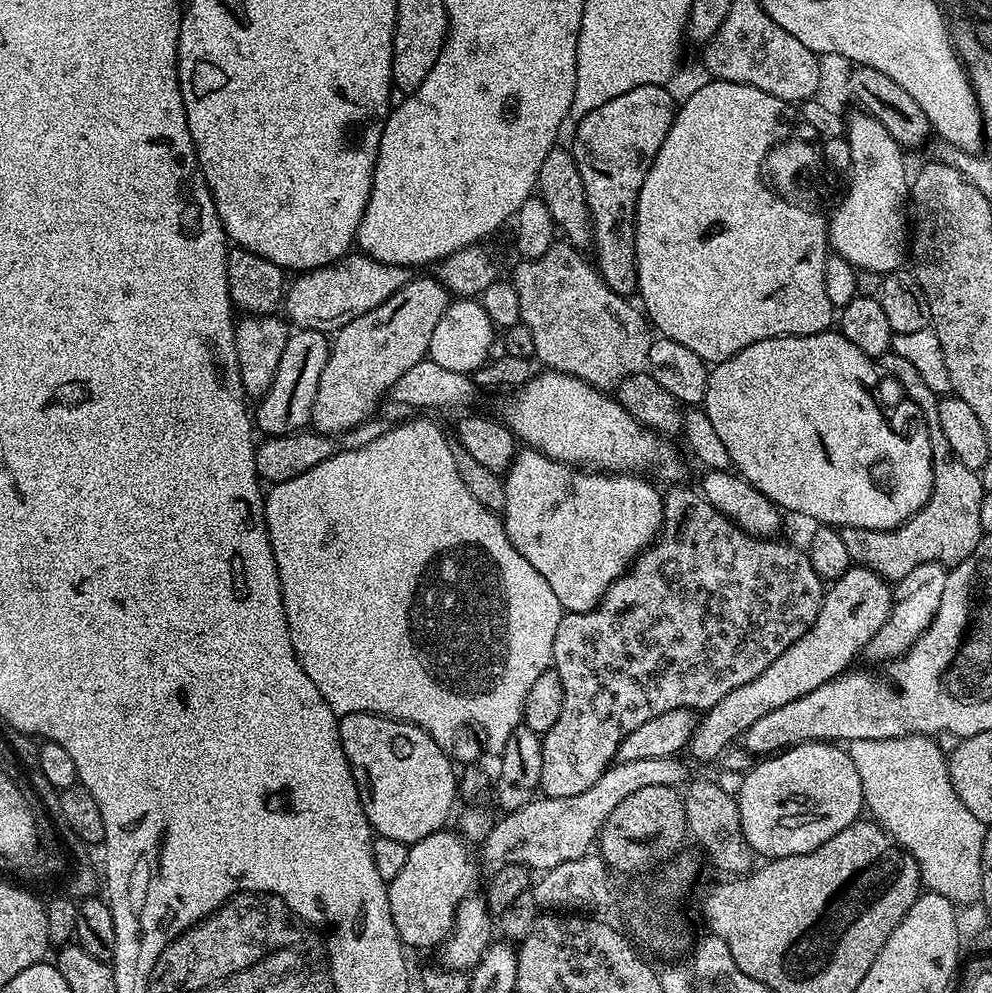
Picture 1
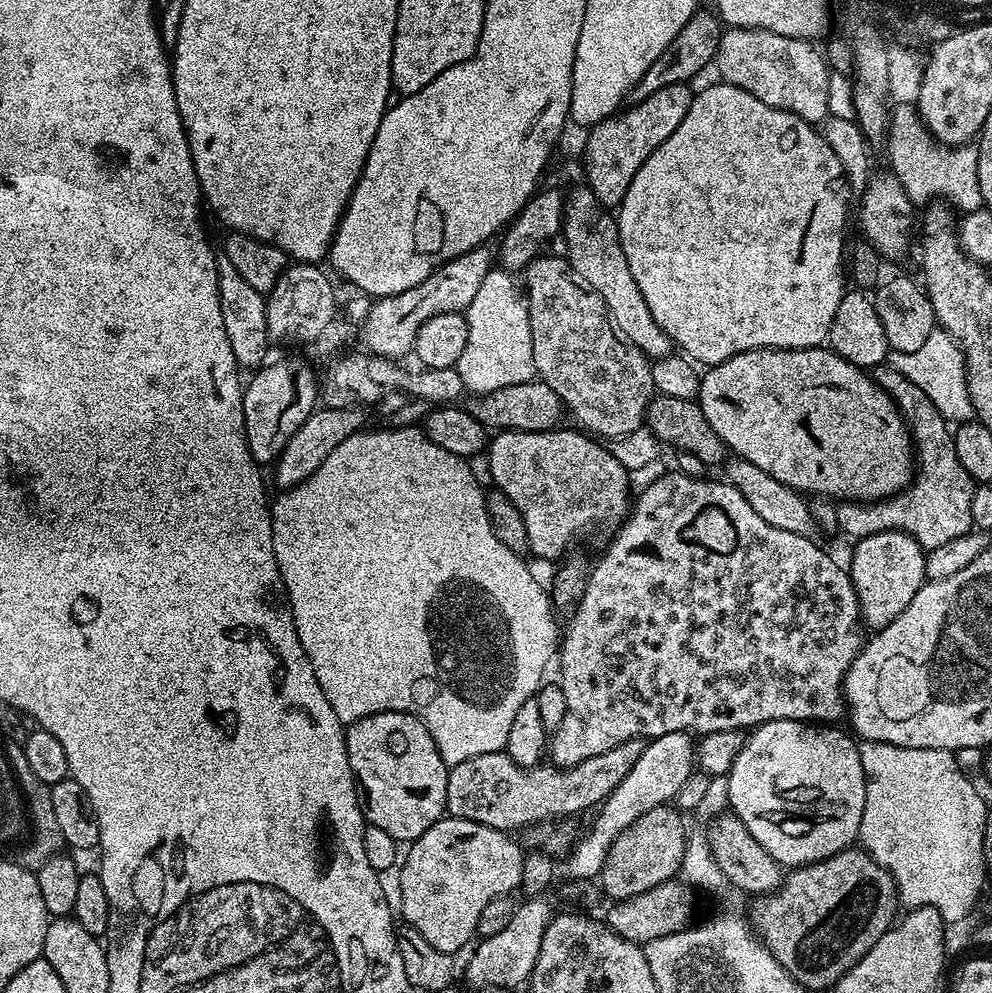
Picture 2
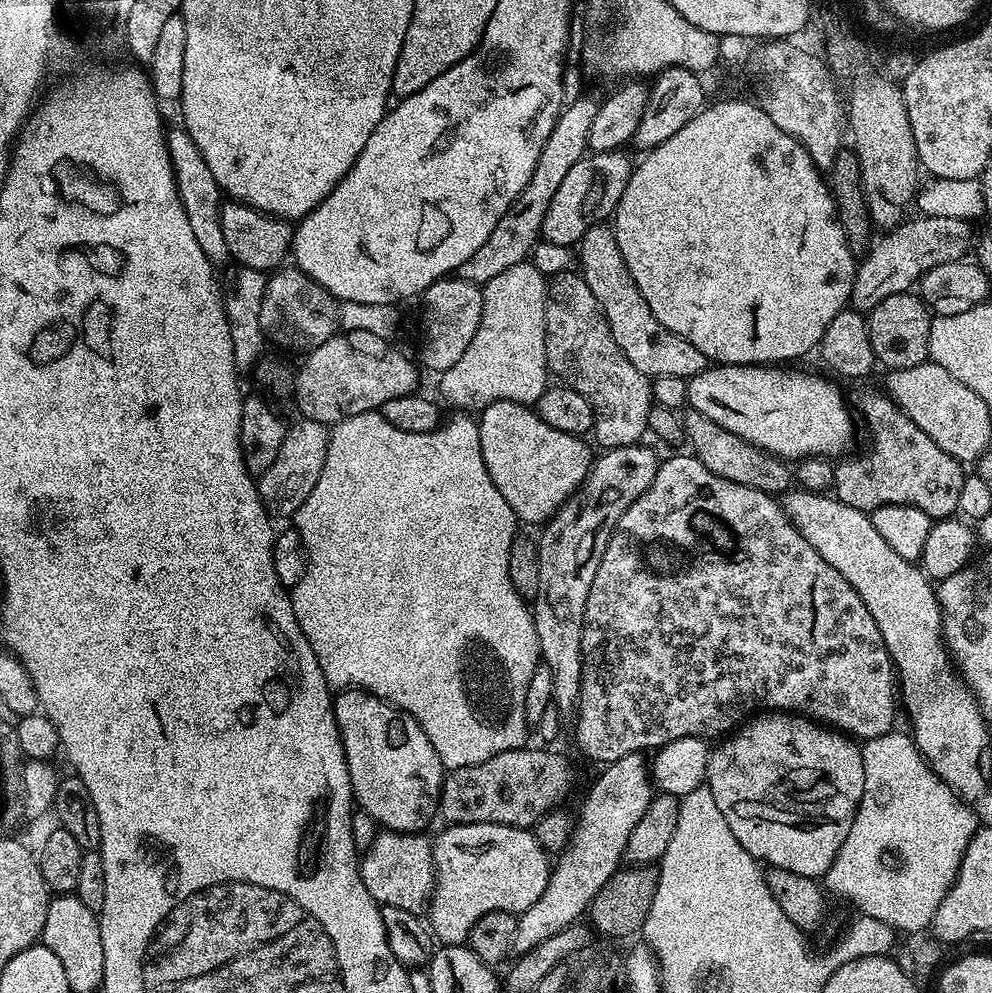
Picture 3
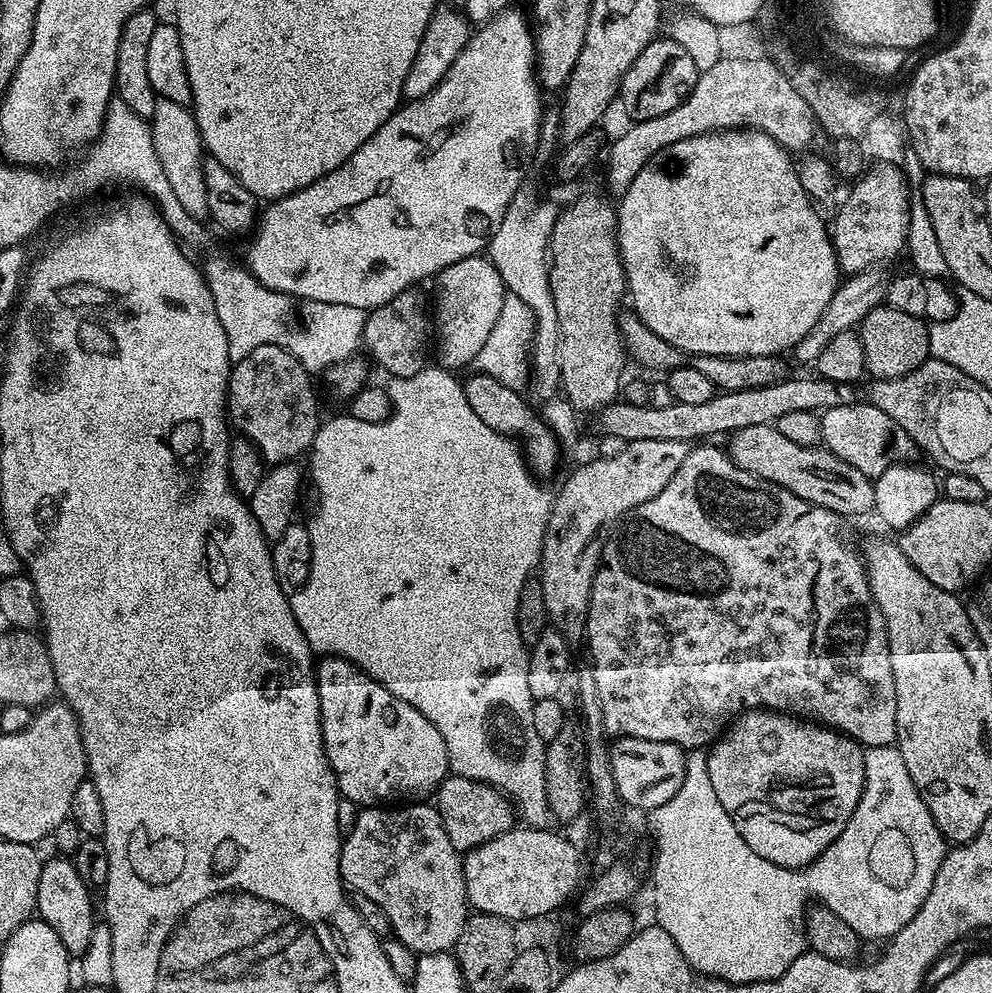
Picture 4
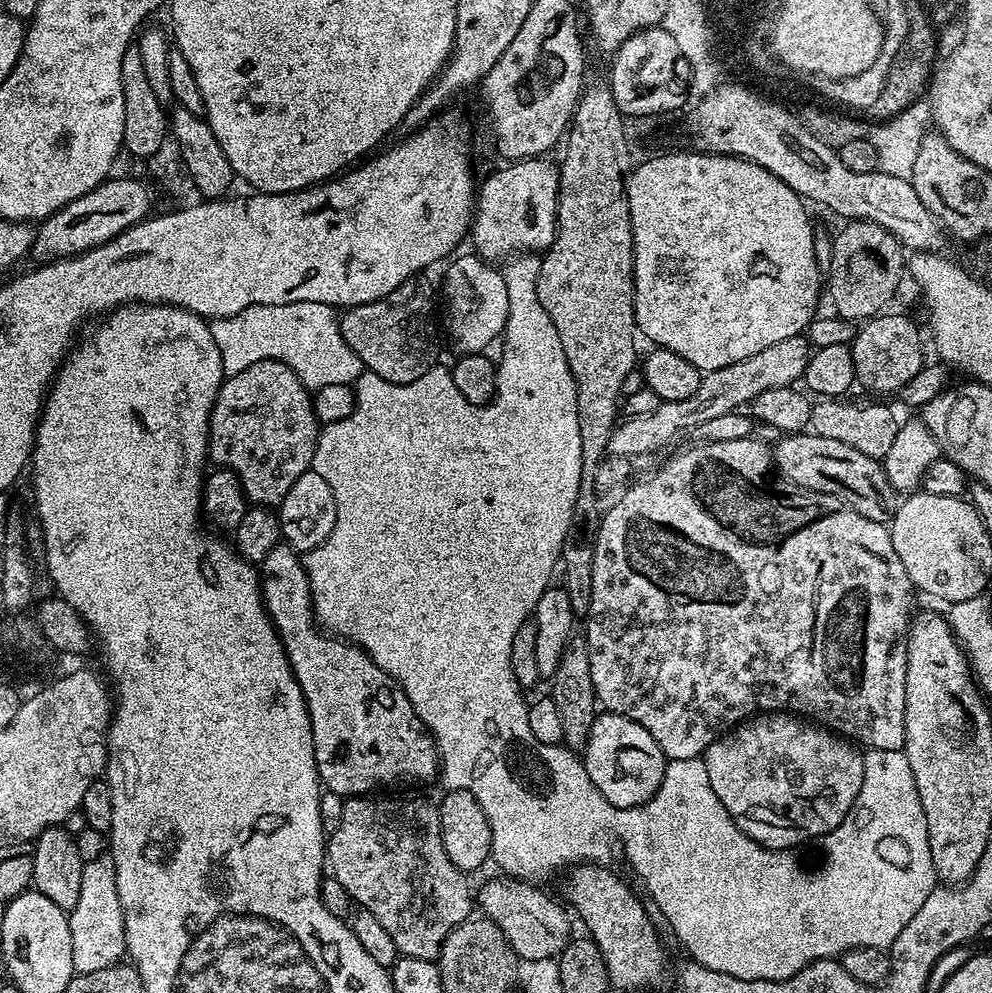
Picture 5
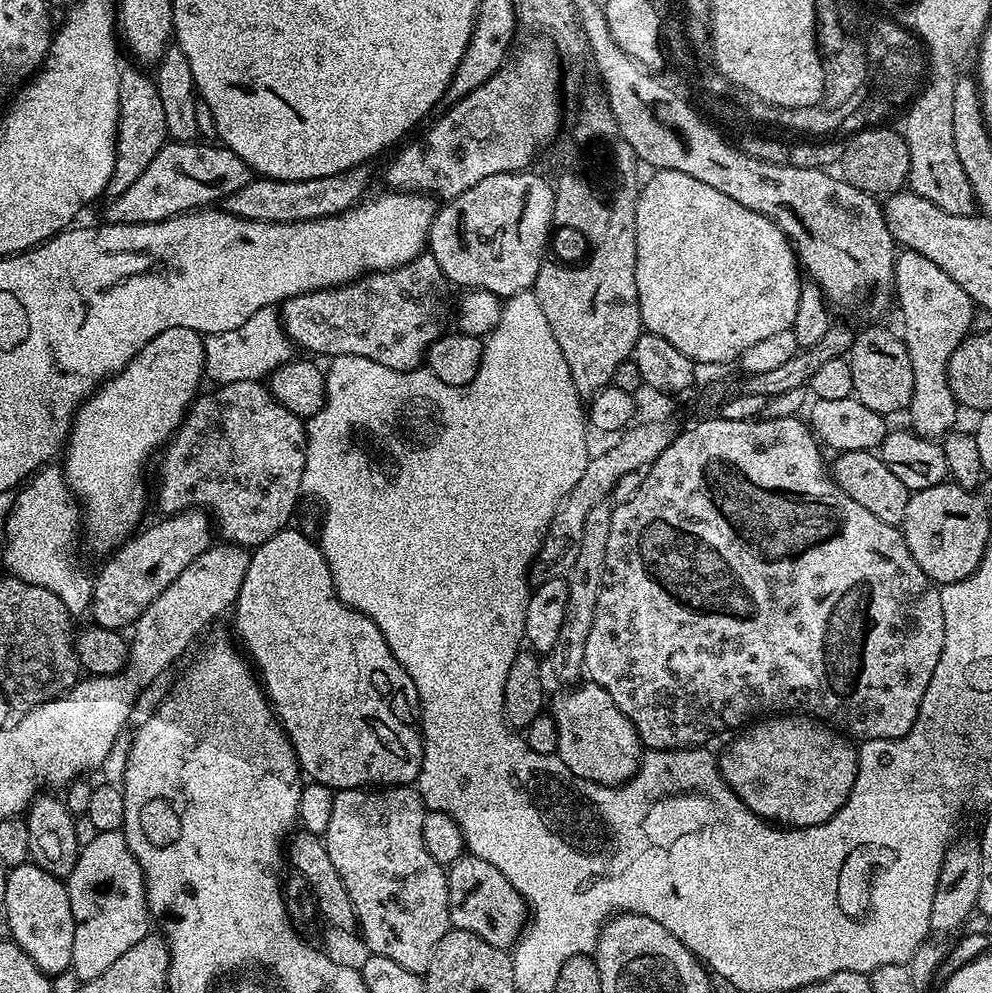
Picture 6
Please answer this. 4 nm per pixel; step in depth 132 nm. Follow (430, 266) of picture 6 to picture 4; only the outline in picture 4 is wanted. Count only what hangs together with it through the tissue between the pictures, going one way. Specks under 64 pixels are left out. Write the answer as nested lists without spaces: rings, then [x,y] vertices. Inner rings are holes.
[[[413,286],[402,290],[390,302],[371,309],[367,313],[363,336],[363,347],[367,350],[382,367],[388,371],[389,377],[413,376],[423,370],[430,360],[430,296],[423,292],[423,287]]]

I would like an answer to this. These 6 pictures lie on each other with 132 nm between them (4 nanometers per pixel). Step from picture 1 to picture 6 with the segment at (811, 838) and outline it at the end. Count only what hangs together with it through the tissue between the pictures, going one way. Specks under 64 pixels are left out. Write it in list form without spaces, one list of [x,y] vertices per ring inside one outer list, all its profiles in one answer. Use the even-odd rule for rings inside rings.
[[[776,714],[771,718],[760,718],[733,736],[736,737],[718,756],[720,776],[755,816],[777,826],[805,828],[826,823],[844,805],[854,786],[857,749],[851,748],[848,745],[851,743],[837,729],[811,715]]]

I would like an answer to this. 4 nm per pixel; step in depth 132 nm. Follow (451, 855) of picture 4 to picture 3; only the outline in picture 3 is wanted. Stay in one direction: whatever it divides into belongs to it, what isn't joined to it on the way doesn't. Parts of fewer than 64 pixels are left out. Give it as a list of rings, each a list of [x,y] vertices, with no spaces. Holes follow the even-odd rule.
[[[377,831],[374,846],[360,856],[360,877],[366,882],[366,890],[376,899],[376,903],[383,906],[398,906],[399,909],[408,910],[417,914],[427,909],[432,898],[432,887],[436,885],[436,867],[432,857],[432,840],[427,835],[418,832],[390,832]]]

